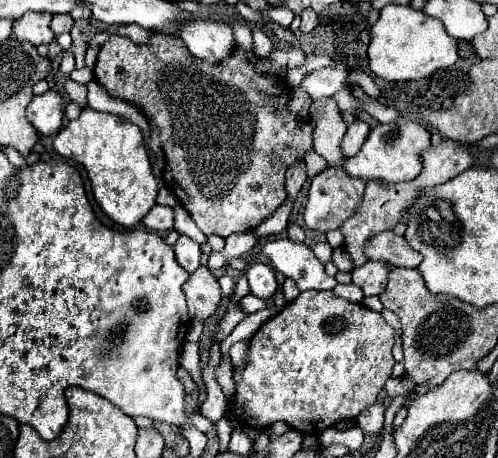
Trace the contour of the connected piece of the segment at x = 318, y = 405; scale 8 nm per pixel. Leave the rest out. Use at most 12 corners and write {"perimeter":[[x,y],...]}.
{"perimeter":[[303,291],[233,373],[243,427],[321,435],[375,403],[395,331]]}

